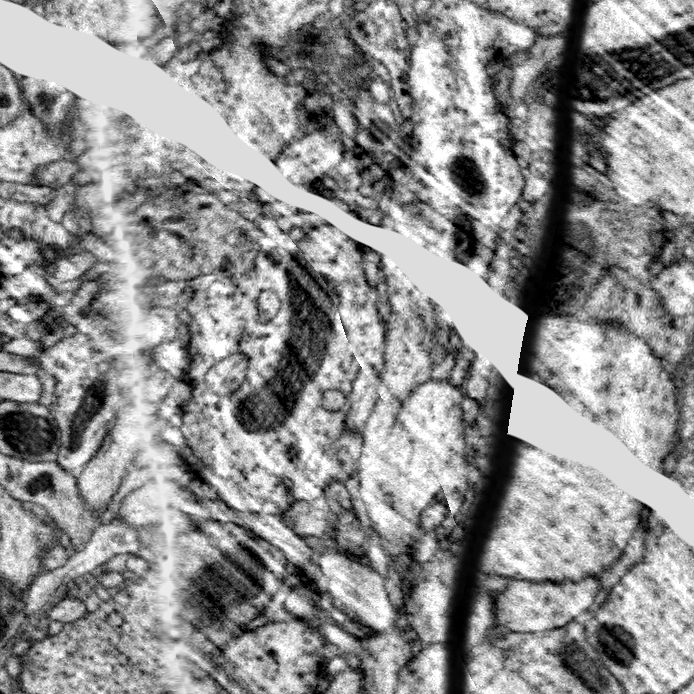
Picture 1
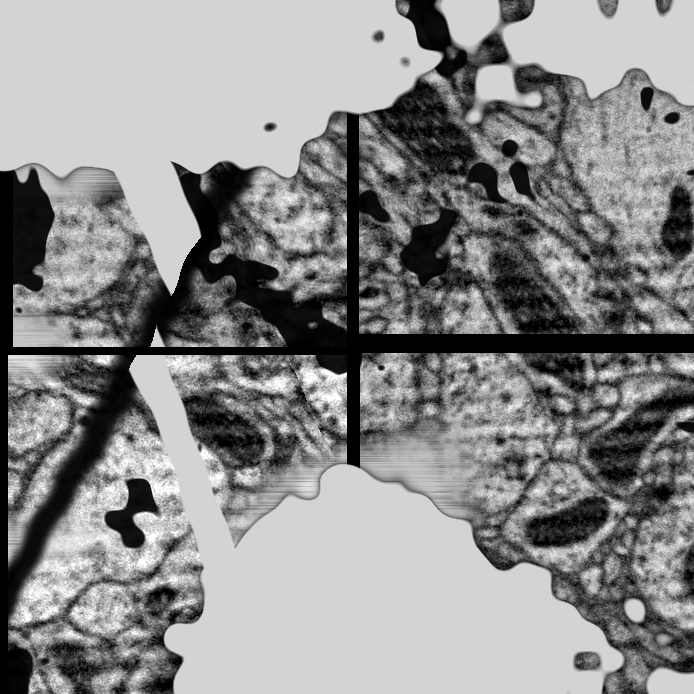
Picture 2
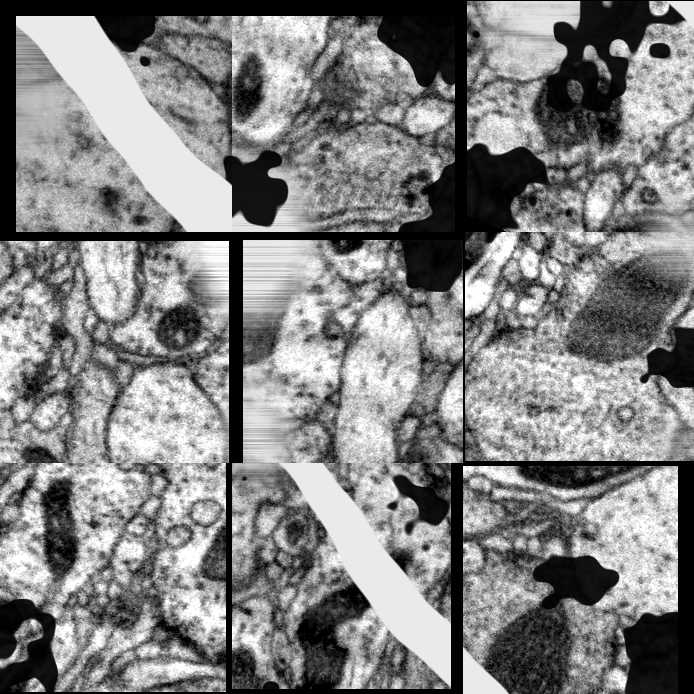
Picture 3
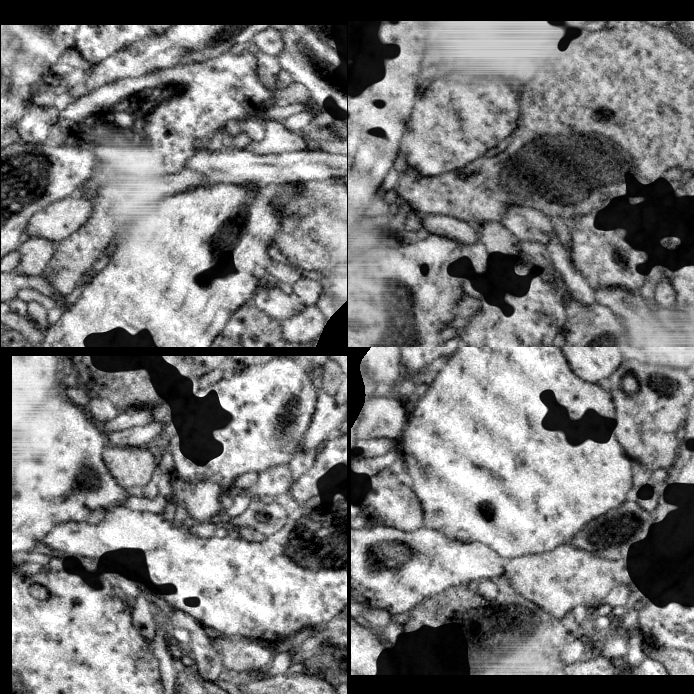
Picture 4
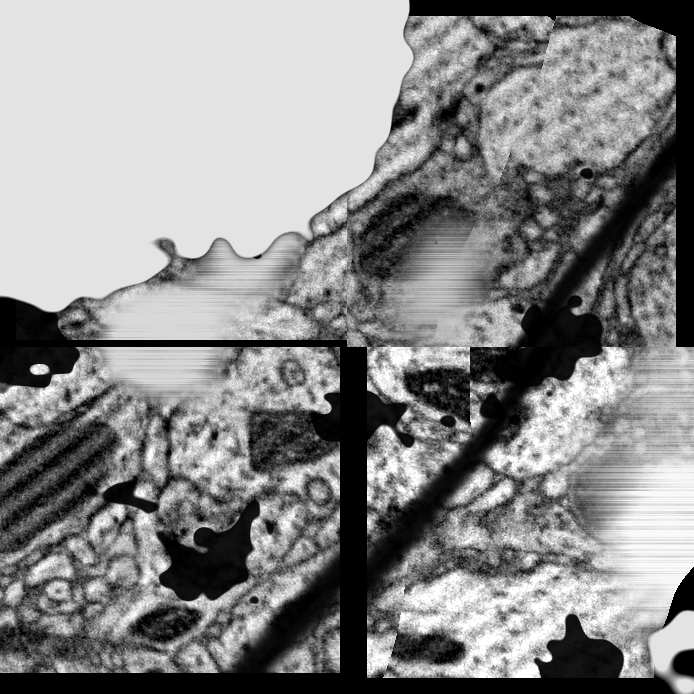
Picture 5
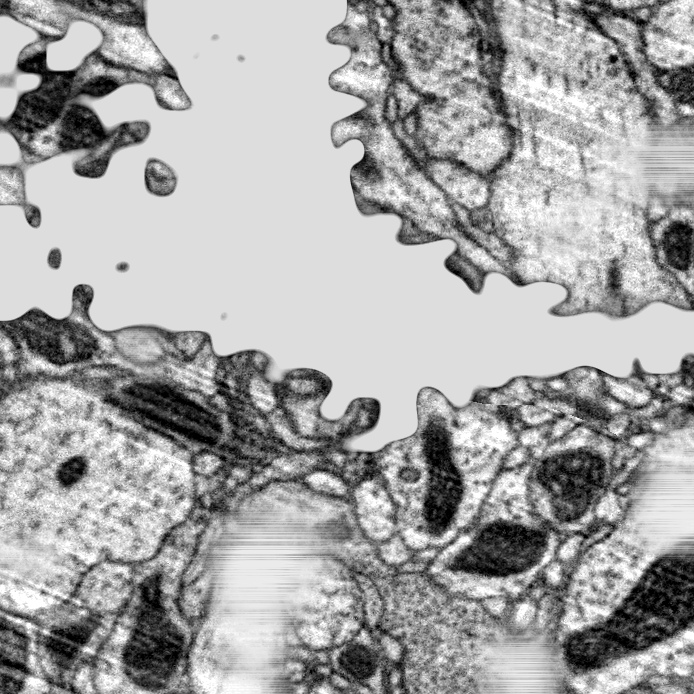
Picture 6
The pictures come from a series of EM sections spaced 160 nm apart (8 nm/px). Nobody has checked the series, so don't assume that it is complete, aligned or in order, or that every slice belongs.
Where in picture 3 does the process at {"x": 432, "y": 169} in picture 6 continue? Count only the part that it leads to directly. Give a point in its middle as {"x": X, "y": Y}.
{"x": 430, "y": 115}

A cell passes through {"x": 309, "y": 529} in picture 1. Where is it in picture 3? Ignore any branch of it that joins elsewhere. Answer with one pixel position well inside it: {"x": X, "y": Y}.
{"x": 307, "y": 444}

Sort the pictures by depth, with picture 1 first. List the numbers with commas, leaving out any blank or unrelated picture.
1, 3, 5, 4, 2, 6

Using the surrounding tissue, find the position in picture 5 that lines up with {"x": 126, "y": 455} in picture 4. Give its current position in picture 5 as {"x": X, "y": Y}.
{"x": 550, "y": 275}

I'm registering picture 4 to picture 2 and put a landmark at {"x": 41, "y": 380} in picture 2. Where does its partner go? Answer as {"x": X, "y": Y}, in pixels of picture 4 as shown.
{"x": 375, "y": 531}

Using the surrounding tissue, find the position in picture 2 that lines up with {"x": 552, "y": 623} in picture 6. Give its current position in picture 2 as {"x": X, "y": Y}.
{"x": 607, "y": 599}

